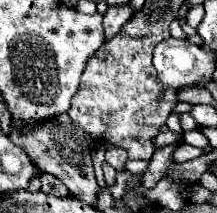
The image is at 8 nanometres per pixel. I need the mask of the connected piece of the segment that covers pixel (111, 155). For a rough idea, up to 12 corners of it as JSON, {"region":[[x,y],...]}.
{"region":[[120,147],[106,149],[106,163],[126,171],[126,153]]}

